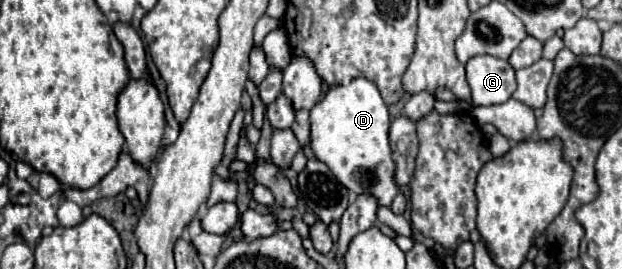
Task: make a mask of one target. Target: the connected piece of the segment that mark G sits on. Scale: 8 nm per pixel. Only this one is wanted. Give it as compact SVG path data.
M475 56L465 64L473 106L503 104L515 92L515 70L507 60Z

